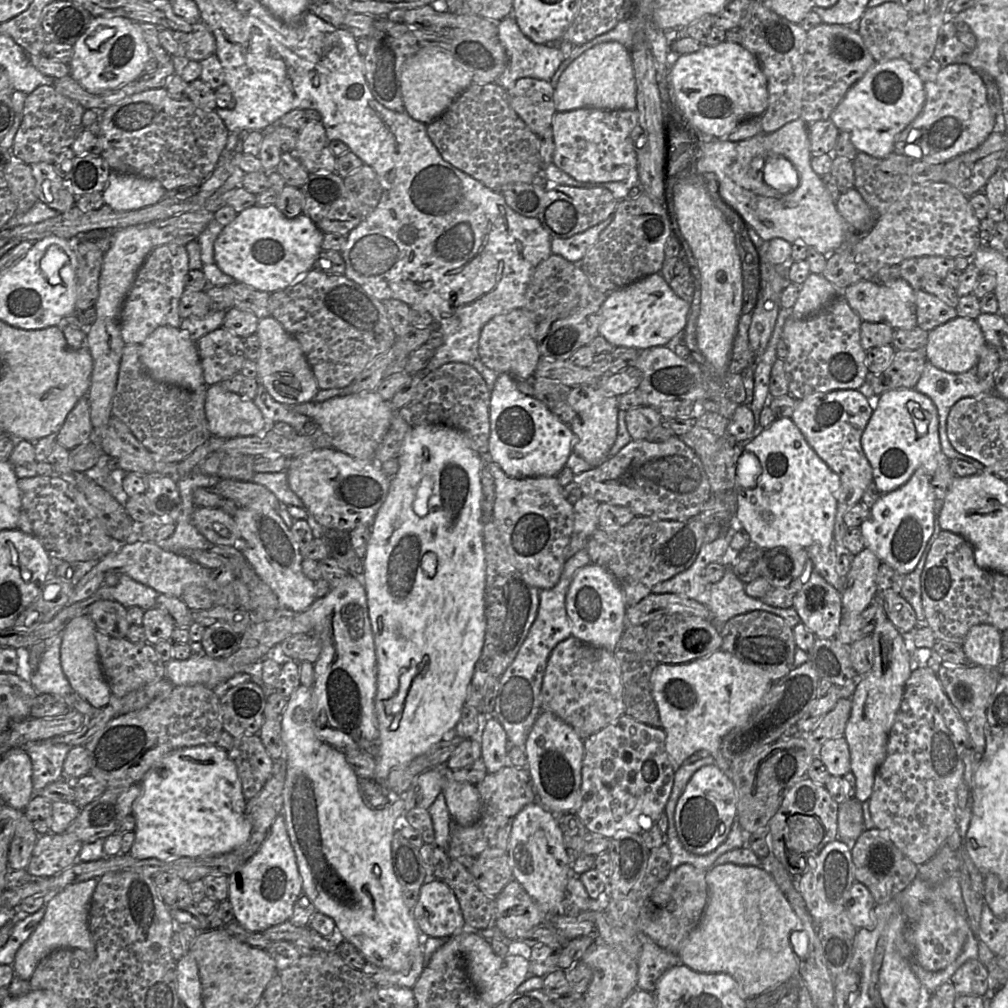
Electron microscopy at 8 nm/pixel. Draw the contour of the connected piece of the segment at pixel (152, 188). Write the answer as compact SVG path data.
M110 169L103 191L104 204L117 211L131 211L159 202L166 189L155 179L125 174Z

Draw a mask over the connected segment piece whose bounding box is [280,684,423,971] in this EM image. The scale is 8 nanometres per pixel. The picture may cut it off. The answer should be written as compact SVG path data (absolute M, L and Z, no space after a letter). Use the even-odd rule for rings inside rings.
M300 684L290 695L280 723L286 761L282 815L302 880L302 893L311 900L316 912L333 919L342 938L354 945L366 962L392 971L409 968L423 936L413 912L404 903L391 857L393 835L398 827L405 824L404 817L410 810L407 803L403 798L395 798L379 809L367 805L360 793L358 777L343 752L320 740L315 733L311 688Z

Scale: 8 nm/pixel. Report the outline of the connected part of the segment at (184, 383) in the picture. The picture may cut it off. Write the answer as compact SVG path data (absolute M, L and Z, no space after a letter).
M168 325L156 328L141 344L140 359L145 372L159 382L187 390L196 390L205 384L196 342L180 328Z

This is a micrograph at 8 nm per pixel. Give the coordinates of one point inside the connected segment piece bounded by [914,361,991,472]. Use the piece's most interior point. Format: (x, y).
(945, 389)

